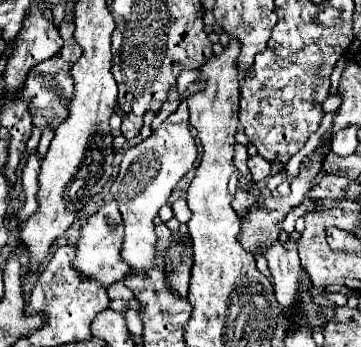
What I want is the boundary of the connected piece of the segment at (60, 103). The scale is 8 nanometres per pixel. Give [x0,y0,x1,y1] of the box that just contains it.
[22,22,82,128]

